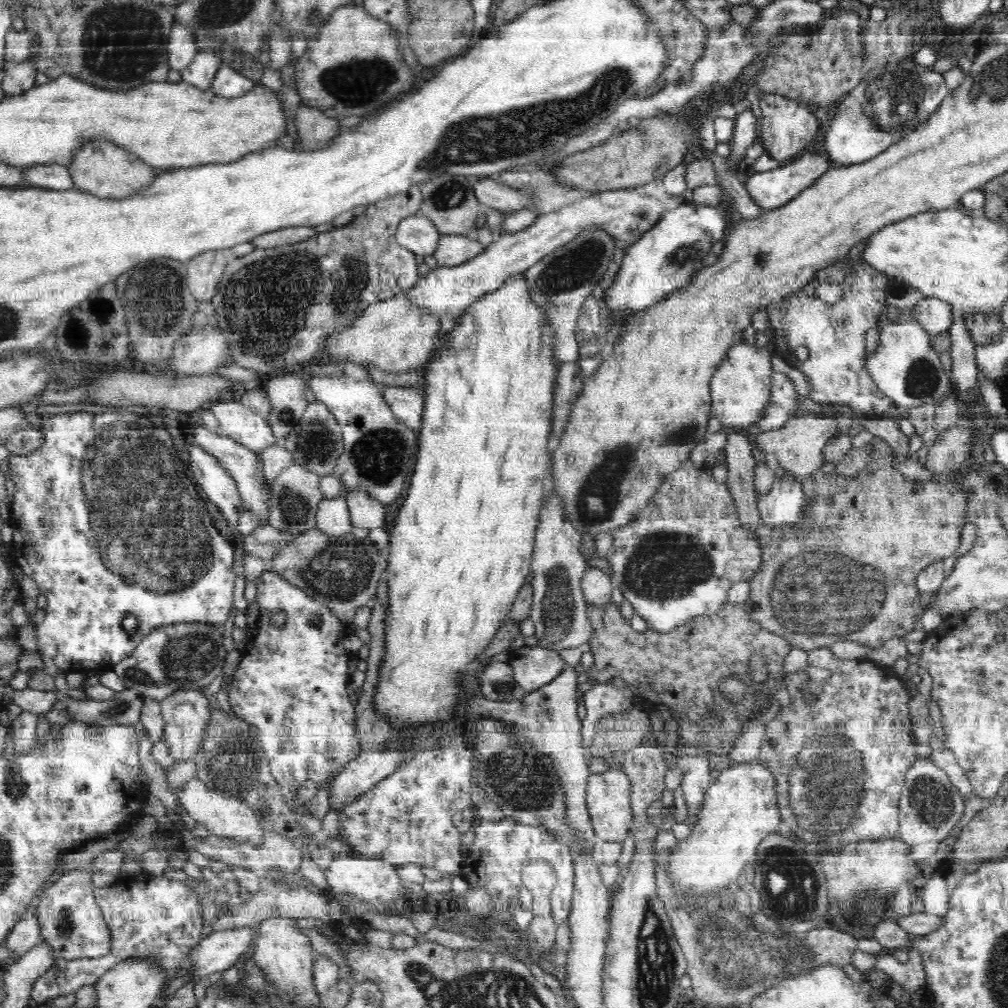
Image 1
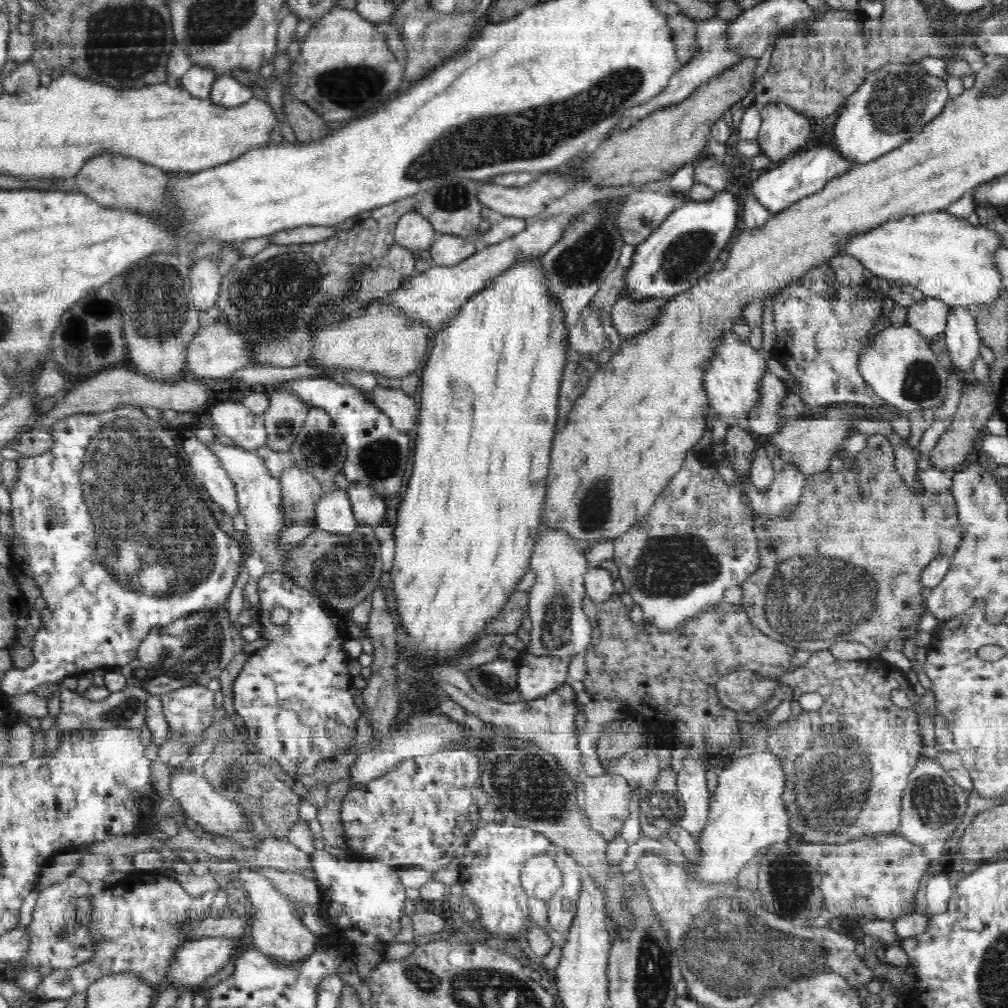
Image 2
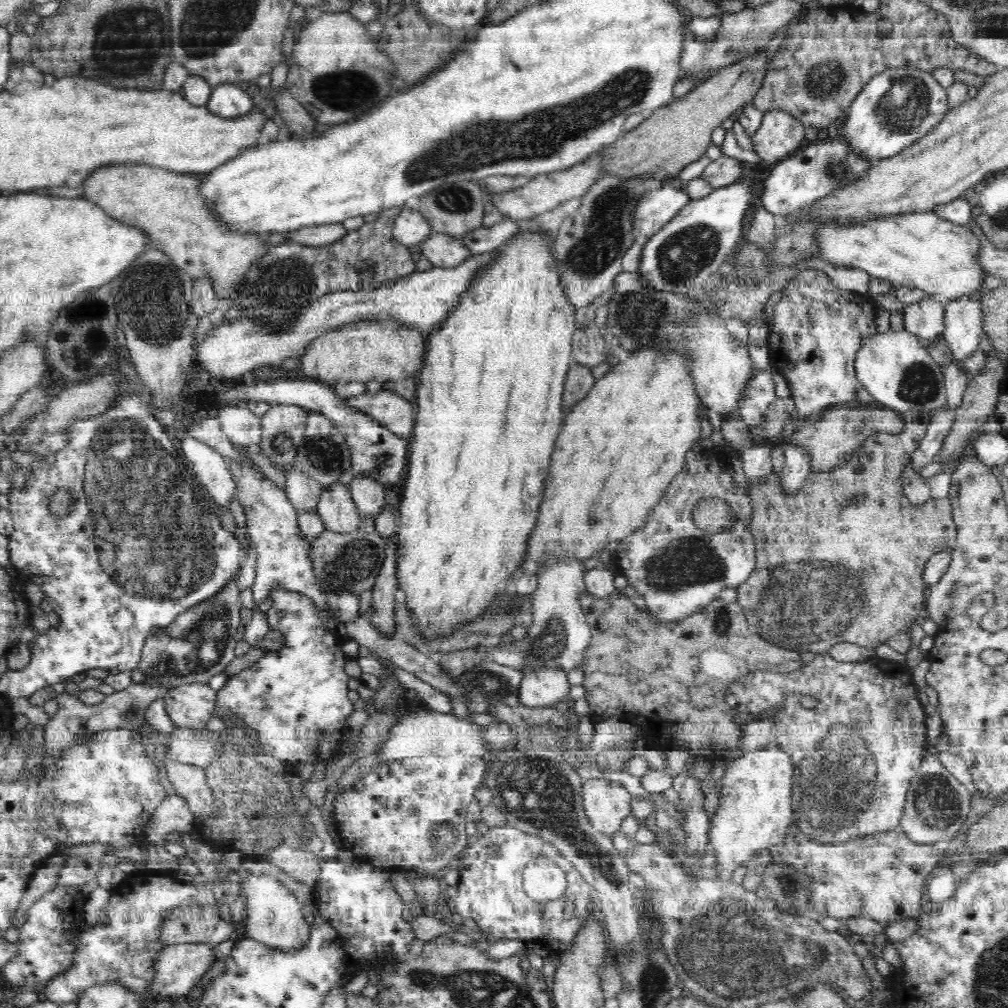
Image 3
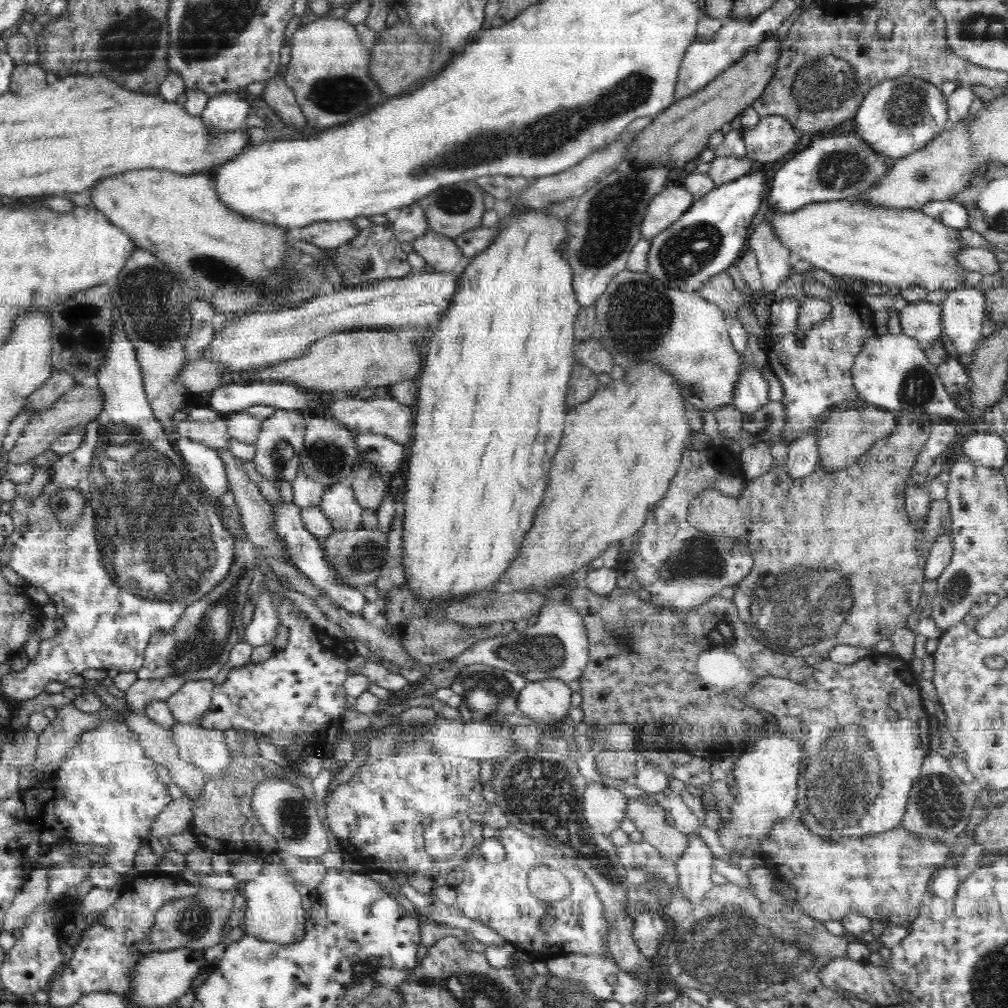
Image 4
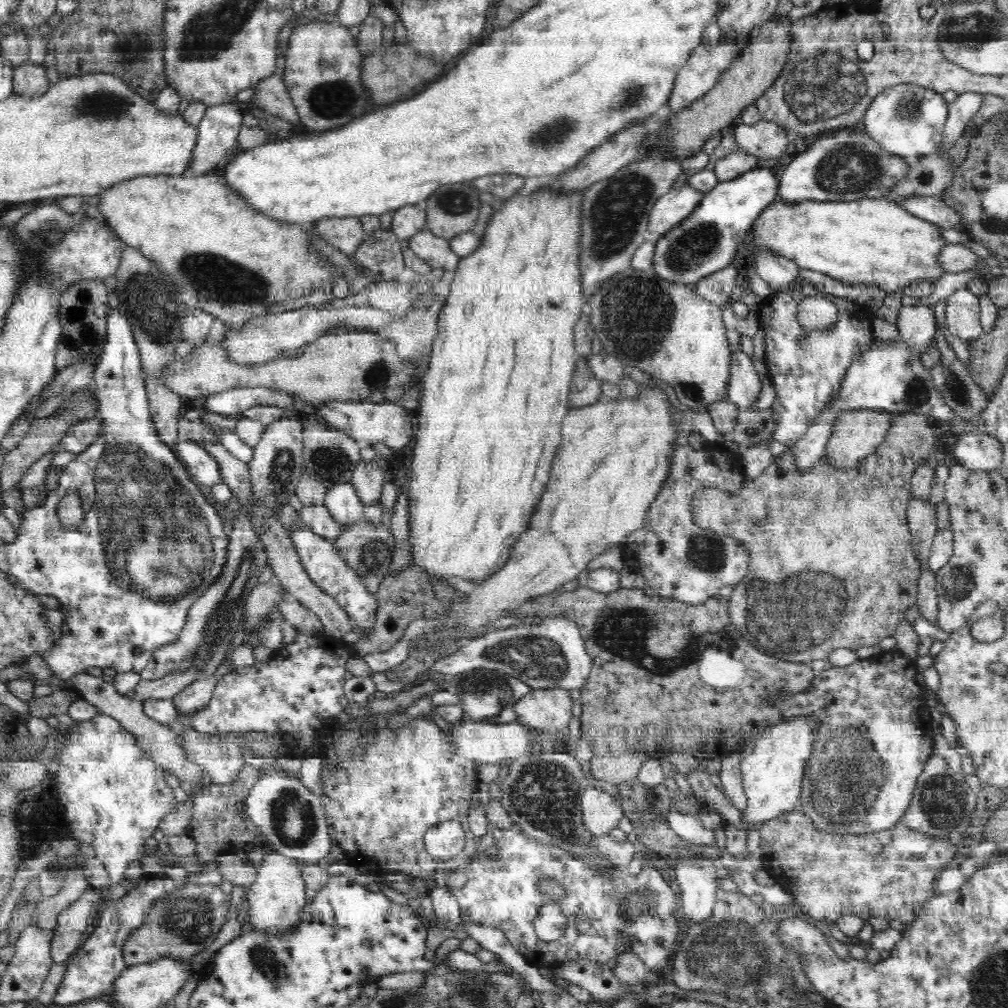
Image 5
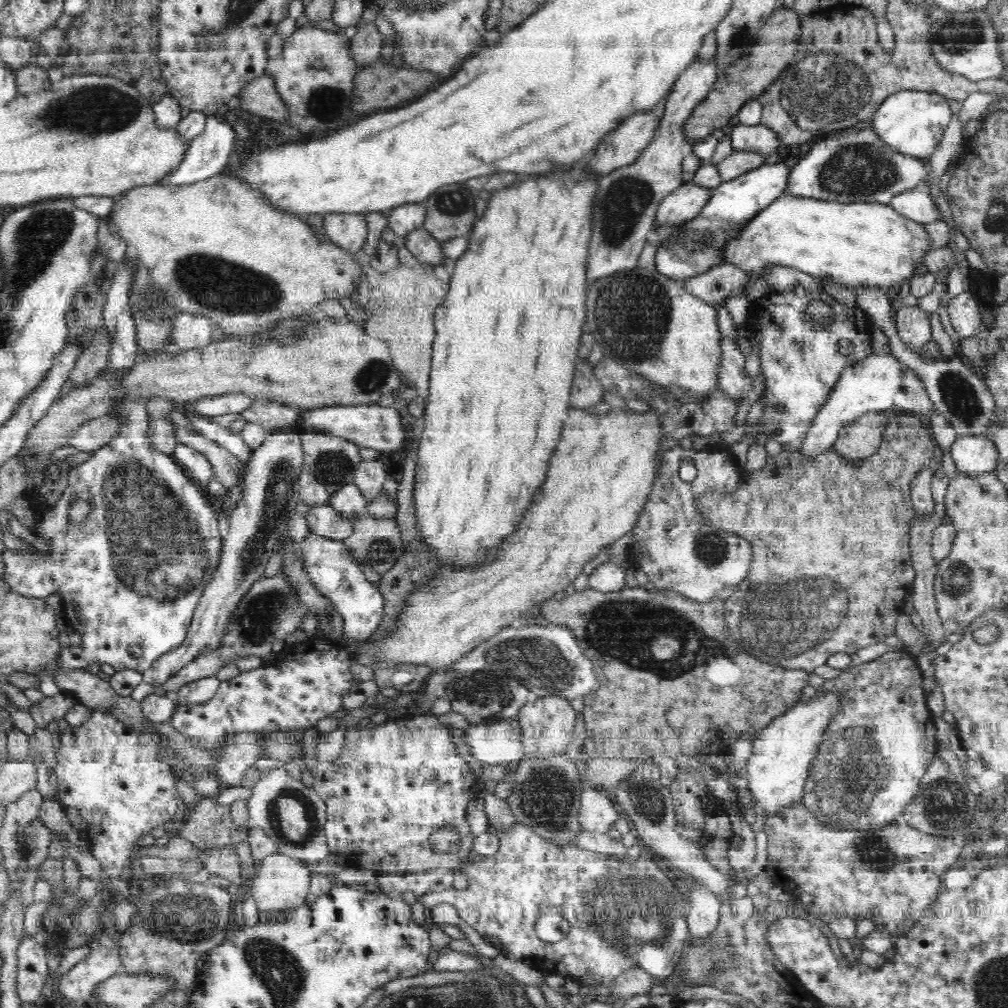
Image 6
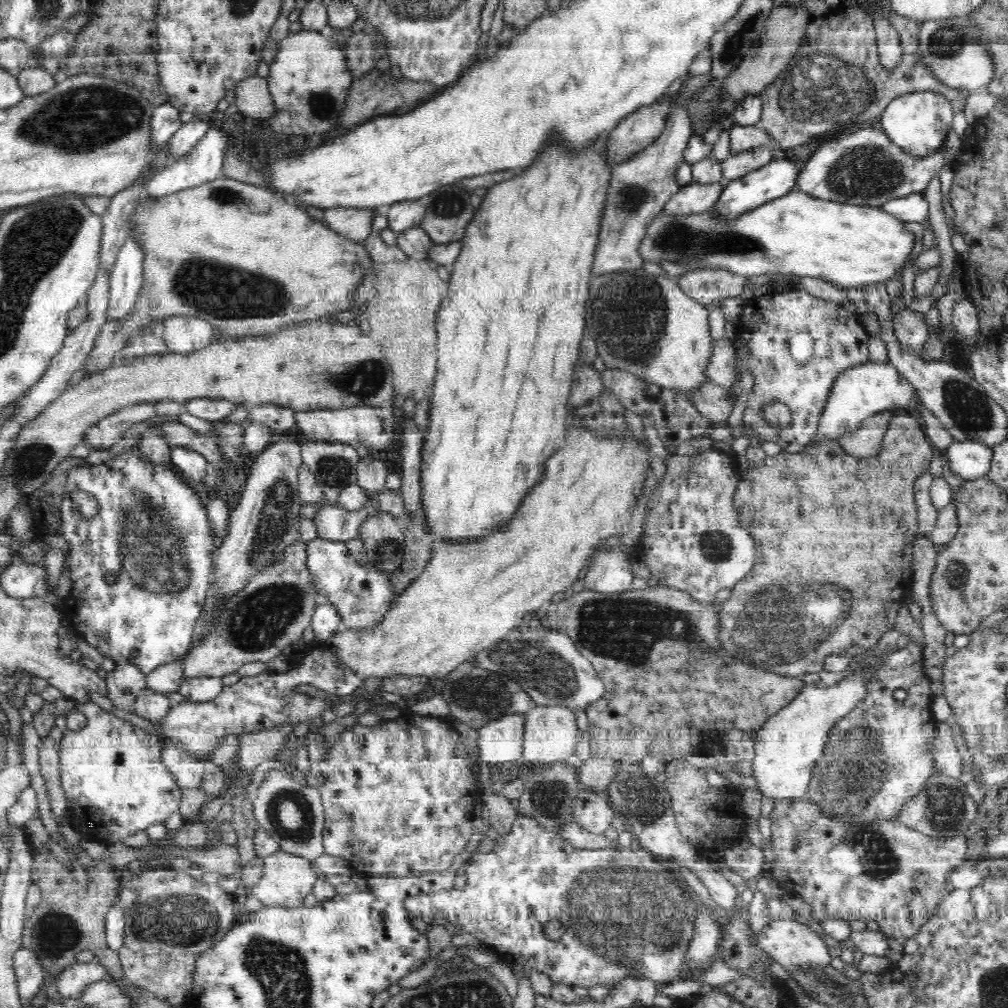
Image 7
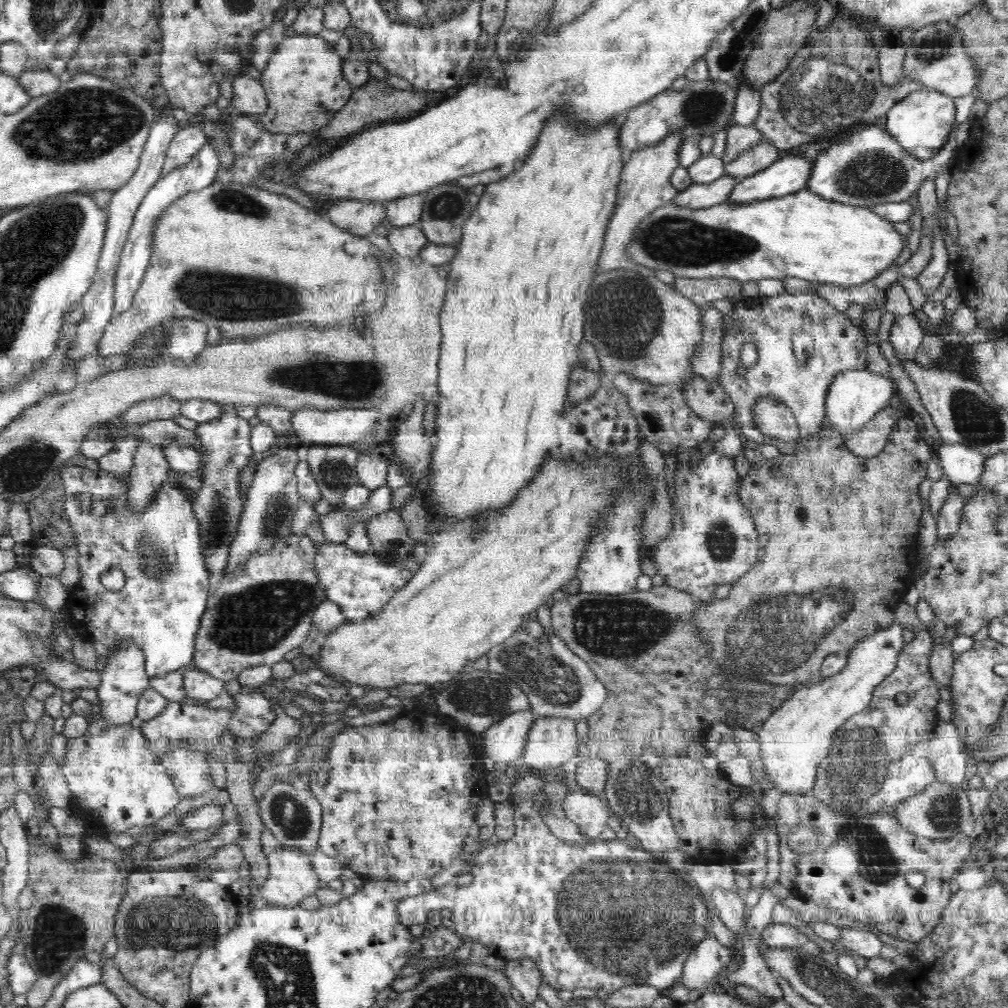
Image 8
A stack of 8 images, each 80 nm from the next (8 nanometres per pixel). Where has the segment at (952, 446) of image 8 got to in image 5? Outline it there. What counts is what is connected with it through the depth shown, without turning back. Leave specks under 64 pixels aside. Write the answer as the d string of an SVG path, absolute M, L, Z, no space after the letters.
M977 430L963 432L953 446L954 456L960 465L970 469L999 470L1003 448L994 437Z

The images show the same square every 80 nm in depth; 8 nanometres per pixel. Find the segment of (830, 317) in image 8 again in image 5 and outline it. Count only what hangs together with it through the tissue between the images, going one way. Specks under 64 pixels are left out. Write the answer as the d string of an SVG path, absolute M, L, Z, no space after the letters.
M792 289L792 292L777 291L760 312L767 321L764 361L776 393L771 406L776 423L772 440L785 444L790 450L815 424L814 420L823 408L838 396L848 368L875 340L873 321L876 315L870 312L865 301L832 297L831 302L839 313L837 322L825 329L805 332L797 318L798 306L803 298L802 292L797 289Z

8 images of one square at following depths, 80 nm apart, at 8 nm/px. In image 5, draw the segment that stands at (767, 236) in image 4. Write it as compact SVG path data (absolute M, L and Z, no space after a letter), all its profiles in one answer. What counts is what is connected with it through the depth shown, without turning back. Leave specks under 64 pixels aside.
M765 248L756 250L754 260L759 276L776 292L792 288L801 269L793 260L788 260L775 252L767 252Z

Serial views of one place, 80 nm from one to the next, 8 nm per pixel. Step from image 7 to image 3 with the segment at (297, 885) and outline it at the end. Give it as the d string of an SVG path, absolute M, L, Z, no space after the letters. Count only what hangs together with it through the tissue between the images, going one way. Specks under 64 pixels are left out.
M247 874L241 875L237 879L248 901L247 914L242 925L243 936L282 953L304 950L310 942L311 928L304 919L303 905L298 901L298 897L274 876Z

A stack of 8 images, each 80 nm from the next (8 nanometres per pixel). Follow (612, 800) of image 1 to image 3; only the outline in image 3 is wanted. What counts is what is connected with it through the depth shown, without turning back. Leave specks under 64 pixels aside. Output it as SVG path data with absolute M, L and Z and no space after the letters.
M585 776L582 797L592 826L606 836L620 831L624 818L631 815L633 798L620 783Z

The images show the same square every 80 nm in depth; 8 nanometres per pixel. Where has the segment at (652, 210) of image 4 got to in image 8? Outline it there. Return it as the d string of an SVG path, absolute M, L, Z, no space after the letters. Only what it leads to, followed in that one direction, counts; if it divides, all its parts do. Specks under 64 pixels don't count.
M724 174L708 184L693 183L686 190L677 192L674 203L690 209L705 209L722 204L728 200L728 194L736 186L737 180L736 177Z

